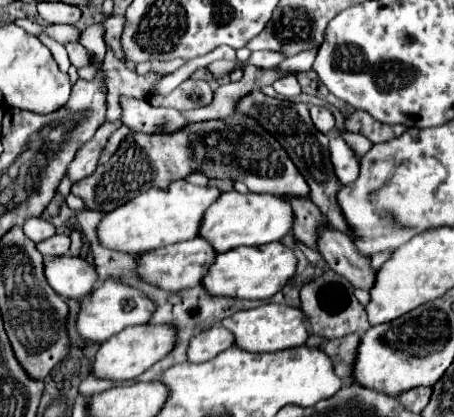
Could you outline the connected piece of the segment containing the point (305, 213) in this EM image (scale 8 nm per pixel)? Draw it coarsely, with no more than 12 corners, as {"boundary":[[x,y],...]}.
{"boundary":[[282,197],[294,209],[292,235],[316,249],[320,209],[310,197]]}

